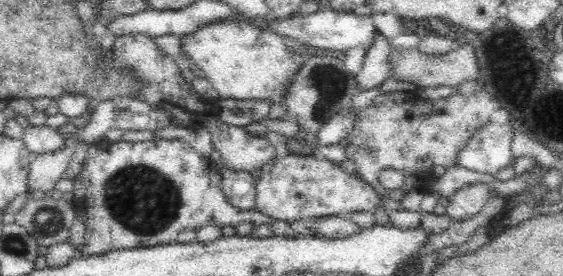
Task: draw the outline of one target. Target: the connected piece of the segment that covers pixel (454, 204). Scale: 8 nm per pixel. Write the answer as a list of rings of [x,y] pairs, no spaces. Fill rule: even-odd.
[[[474,182],[474,184],[464,184],[462,188],[449,199],[446,207],[446,214],[454,220],[464,220],[468,217],[482,212],[484,206],[488,204],[492,189],[485,182]]]

